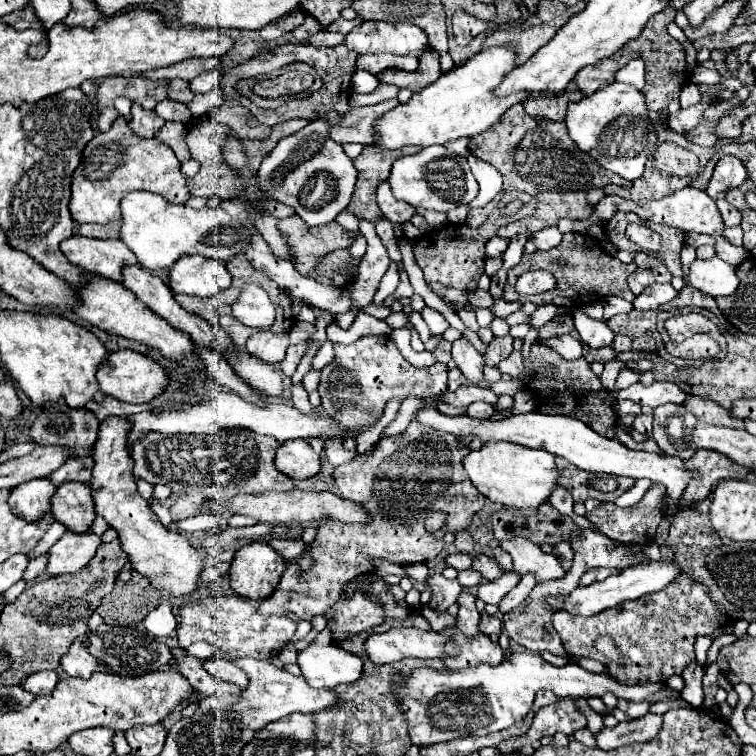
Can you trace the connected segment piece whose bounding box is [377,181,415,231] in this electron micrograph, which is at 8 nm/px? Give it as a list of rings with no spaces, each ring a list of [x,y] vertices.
[[[383,181],[377,189],[377,203],[379,203],[383,215],[393,223],[393,231],[399,231],[403,223],[407,223],[415,215],[415,209],[409,203],[393,197],[387,181]]]

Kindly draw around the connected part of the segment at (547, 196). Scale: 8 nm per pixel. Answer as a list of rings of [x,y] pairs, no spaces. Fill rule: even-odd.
[[[517,103],[511,109],[507,109],[499,123],[491,125],[487,131],[471,137],[469,151],[481,159],[493,165],[501,177],[503,177],[503,190],[491,202],[484,207],[471,209],[467,223],[471,227],[479,227],[497,206],[501,196],[507,189],[519,189],[525,193],[531,193],[531,197],[537,199],[537,209],[531,217],[525,217],[523,221],[515,221],[511,225],[505,225],[497,231],[501,237],[513,237],[513,235],[533,235],[545,227],[555,227],[559,219],[587,219],[593,211],[593,207],[587,205],[587,191],[593,187],[605,187],[609,183],[629,189],[631,183],[621,179],[619,175],[603,169],[595,159],[589,159],[587,153],[579,151],[575,143],[571,143],[567,135],[567,127],[563,121],[539,121],[529,117],[523,111],[523,105]]]

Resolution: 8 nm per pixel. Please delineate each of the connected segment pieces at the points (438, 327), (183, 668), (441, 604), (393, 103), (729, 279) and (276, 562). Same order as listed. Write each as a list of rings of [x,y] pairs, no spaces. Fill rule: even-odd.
[[[425,307],[425,309],[421,311],[421,317],[423,317],[423,321],[429,325],[429,329],[431,329],[433,335],[443,335],[443,331],[449,327],[449,323],[445,321],[445,317],[443,317],[439,311],[431,309],[431,307]]]
[[[175,649],[173,657],[175,657],[177,671],[191,683],[195,691],[201,691],[203,695],[213,695],[213,689],[219,687],[221,691],[229,691],[229,693],[243,693],[241,687],[211,677],[211,673],[203,667],[203,663],[197,657],[189,655],[185,649]]]
[[[435,573],[433,577],[429,577],[427,585],[431,587],[431,600],[428,605],[439,613],[445,613],[447,607],[455,603],[457,595],[461,593],[459,581],[449,581],[441,573]]]
[[[389,99],[371,107],[357,107],[351,109],[337,125],[329,129],[329,137],[335,139],[335,143],[345,145],[345,143],[361,143],[361,145],[371,145],[375,141],[373,137],[373,123],[385,113],[397,107],[397,99]]]
[[[717,255],[707,261],[693,261],[689,267],[687,283],[711,297],[731,295],[737,289],[737,275],[729,263],[723,263]]]
[[[249,543],[235,553],[229,569],[231,589],[253,601],[267,599],[285,571],[283,557],[267,543]]]

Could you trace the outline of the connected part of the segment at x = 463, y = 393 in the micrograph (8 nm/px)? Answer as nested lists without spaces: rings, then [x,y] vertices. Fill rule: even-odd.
[[[463,383],[457,391],[447,391],[445,395],[439,397],[439,401],[447,403],[447,405],[455,405],[459,407],[459,403],[475,403],[475,401],[485,401],[485,403],[497,403],[497,395],[485,387],[479,387],[479,385],[469,385],[469,383]]]

